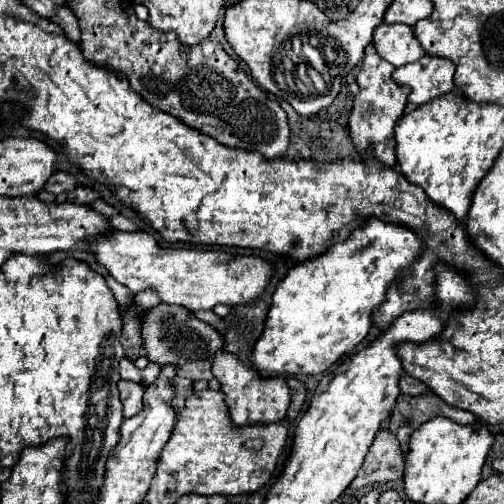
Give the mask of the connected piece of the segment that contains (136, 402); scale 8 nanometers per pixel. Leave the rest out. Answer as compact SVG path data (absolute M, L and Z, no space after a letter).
M120 380L118 382L118 390L120 390L120 400L124 404L124 418L136 416L142 410L144 386L142 384L136 384L136 382Z

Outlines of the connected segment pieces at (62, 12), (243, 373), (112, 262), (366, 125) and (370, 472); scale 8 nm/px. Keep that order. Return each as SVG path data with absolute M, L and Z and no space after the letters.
M62 6L52 20L66 32L66 38L70 38L70 42L74 42L74 44L80 46L80 26L78 26L78 18L74 18L74 12L70 8Z
M218 350L212 362L212 374L218 378L222 392L226 394L226 404L230 408L232 422L242 424L254 424L254 422L278 422L286 416L286 410L290 406L290 386L284 376L266 378L258 374L254 368L246 366L238 356L226 354L226 350Z
M116 232L116 234L108 234L108 236L100 236L94 238L92 242L92 250L96 254L98 264L106 266L108 272L124 286L128 286L134 294L146 288L156 288L156 292L160 294L162 302L166 304L174 304L174 306L182 306L190 312L196 310L214 310L216 304L228 304L228 306L242 306L246 302L252 302L254 298L258 298L266 286L270 284L272 276L274 276L274 264L262 256L254 256L254 254L230 254L224 250L214 250L214 248L170 248L170 246L158 246L154 236L148 232Z
M374 46L366 48L362 68L358 74L358 86L360 92L354 96L354 104L350 110L348 118L348 128L350 128L350 138L360 152L364 160L378 160L384 166L394 166L396 164L396 154L394 154L394 124L396 120L402 118L404 106L408 102L410 88L408 86L398 86L392 80L394 66L378 56Z
M382 428L376 434L374 444L370 446L370 452L366 454L366 460L358 476L352 482L352 490L358 490L366 484L380 480L402 480L404 468L406 468L406 460L400 450L400 442L390 430Z

